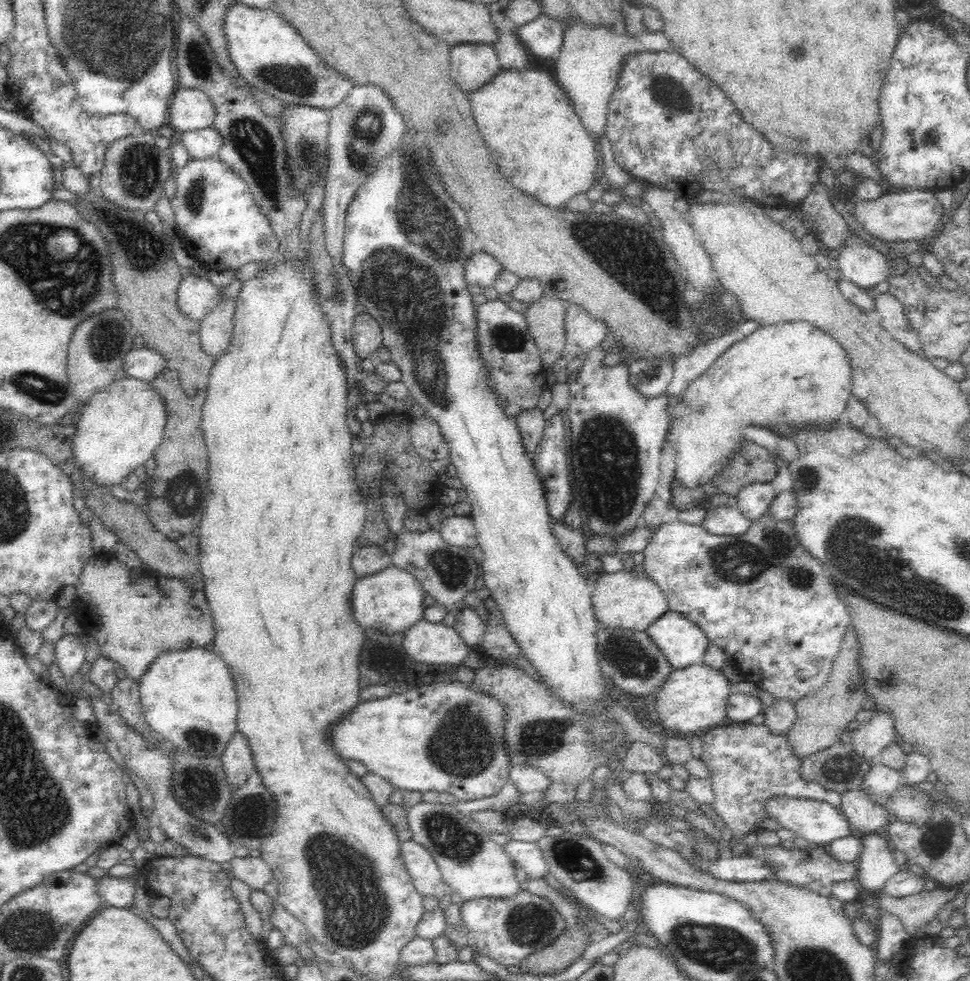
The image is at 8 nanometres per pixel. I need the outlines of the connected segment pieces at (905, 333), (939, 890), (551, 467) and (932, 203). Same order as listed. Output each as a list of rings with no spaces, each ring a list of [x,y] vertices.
[[[875,292],[873,298],[881,326],[902,345],[922,355],[918,337],[906,319],[900,300],[897,300],[890,292]]]
[[[938,885],[930,892],[923,891],[900,899],[883,894],[878,896],[877,902],[880,910],[886,910],[896,916],[906,932],[912,935],[919,926],[938,915],[938,912],[953,900],[953,896],[954,888]]]
[[[563,412],[548,418],[542,438],[533,452],[534,465],[536,465],[538,473],[542,475],[542,481],[546,485],[546,501],[548,501],[550,516],[558,522],[563,520],[566,510],[572,502],[572,486],[568,484],[570,480],[568,480],[568,458],[566,458],[569,438],[566,438],[566,432],[568,432],[568,422]]]
[[[910,189],[906,192],[882,194],[874,200],[857,201],[854,218],[871,236],[882,240],[930,239],[939,233],[944,220],[944,208],[934,192]]]

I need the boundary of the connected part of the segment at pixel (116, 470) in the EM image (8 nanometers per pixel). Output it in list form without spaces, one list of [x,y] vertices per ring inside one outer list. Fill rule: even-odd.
[[[128,374],[122,380],[112,381],[103,386],[78,410],[80,410],[80,422],[75,430],[72,452],[76,463],[82,467],[82,472],[89,477],[94,477],[101,485],[121,484],[122,479],[129,472],[152,458],[154,450],[162,442],[168,421],[166,402],[161,393],[154,389],[152,381],[138,379]]]

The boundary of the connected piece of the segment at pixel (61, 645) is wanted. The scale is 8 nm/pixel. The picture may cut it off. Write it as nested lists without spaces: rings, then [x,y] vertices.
[[[63,635],[56,642],[55,658],[63,676],[69,680],[84,664],[85,640],[77,635]]]

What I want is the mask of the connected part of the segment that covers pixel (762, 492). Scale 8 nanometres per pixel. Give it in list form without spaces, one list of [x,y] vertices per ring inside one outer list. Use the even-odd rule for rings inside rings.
[[[771,481],[747,484],[735,496],[736,507],[746,518],[758,520],[766,514],[775,496]]]

